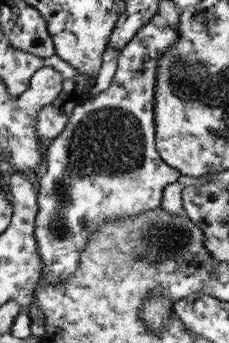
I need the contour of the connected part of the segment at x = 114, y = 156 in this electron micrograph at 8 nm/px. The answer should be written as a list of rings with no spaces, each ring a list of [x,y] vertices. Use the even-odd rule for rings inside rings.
[[[151,22],[146,26],[142,26],[137,32],[136,37],[128,43],[128,46],[121,52],[121,56],[117,61],[117,71],[113,75],[113,82],[108,90],[101,91],[98,96],[88,98],[84,102],[80,102],[72,113],[69,114],[69,121],[66,124],[65,130],[61,131],[56,139],[48,142],[46,149],[46,167],[44,174],[38,178],[39,195],[38,195],[38,215],[36,221],[37,239],[40,241],[40,250],[42,256],[42,274],[41,279],[46,278],[52,284],[62,284],[70,278],[70,274],[74,274],[74,270],[78,269],[81,261],[81,255],[86,249],[86,243],[89,243],[91,235],[98,230],[98,227],[105,225],[106,222],[114,221],[114,218],[126,218],[132,214],[146,213],[161,205],[161,200],[164,198],[165,187],[171,183],[177,182],[181,177],[181,171],[177,168],[170,167],[156,150],[156,132],[154,123],[154,91],[156,91],[156,65],[171,48],[174,48],[178,41],[178,32],[175,26],[157,27]]]

